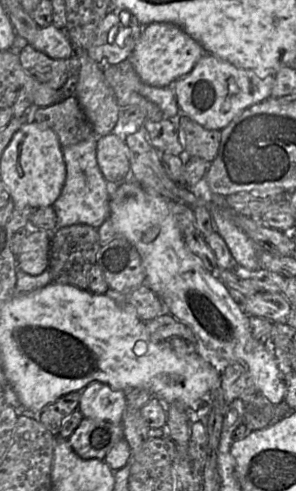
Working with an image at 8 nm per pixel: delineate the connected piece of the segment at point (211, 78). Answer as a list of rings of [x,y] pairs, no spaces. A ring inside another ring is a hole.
[[[204,54],[188,74],[173,82],[172,85],[175,88],[177,103],[182,116],[188,116],[206,129],[222,130],[246,108],[271,97],[275,85],[275,76],[269,75],[261,78],[251,69],[238,67],[211,54]],[[233,82],[238,86],[238,91],[235,93],[231,92],[229,85]]]

